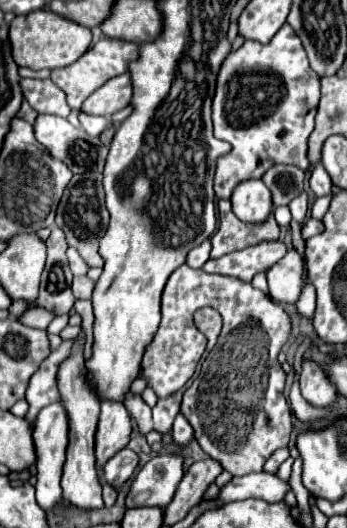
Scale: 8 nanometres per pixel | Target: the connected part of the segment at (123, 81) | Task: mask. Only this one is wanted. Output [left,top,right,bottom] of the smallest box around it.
[82,73,132,115]

